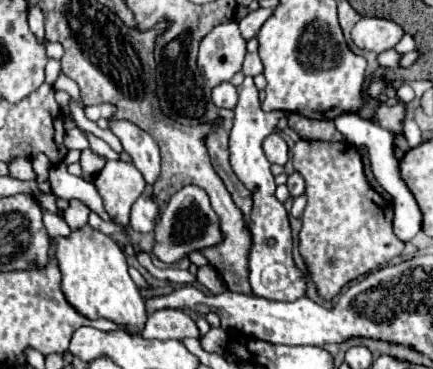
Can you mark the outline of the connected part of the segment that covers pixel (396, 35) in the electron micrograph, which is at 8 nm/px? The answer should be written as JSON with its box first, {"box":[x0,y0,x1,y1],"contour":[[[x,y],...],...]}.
{"box":[351,18,405,54],"contour":[[[361,18],[351,30],[351,38],[357,48],[377,54],[393,48],[403,34],[405,32],[399,24],[385,18]]]}

